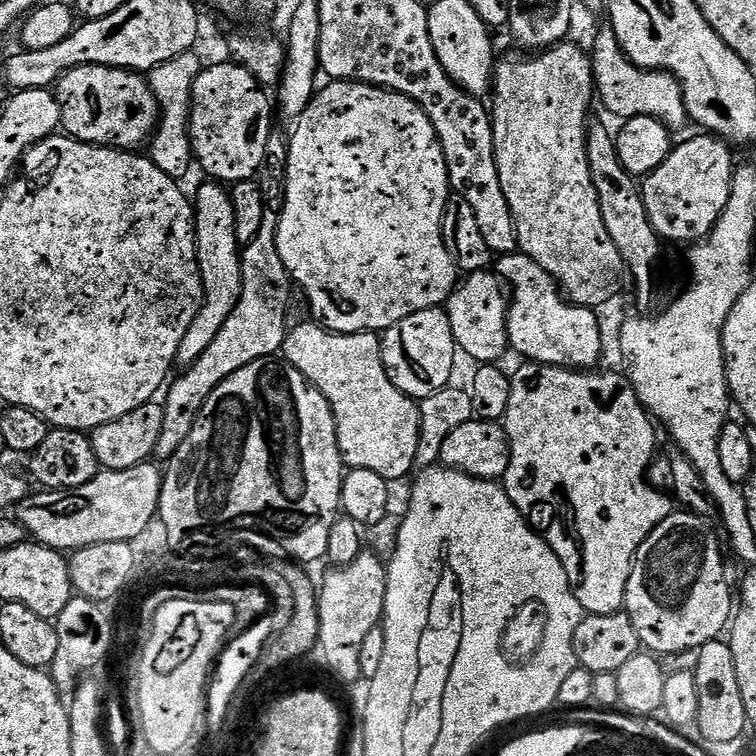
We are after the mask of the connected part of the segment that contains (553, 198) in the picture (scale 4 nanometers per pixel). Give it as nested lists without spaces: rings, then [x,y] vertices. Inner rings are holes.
[[[561,42],[552,48],[537,51],[535,54],[524,54],[521,60],[504,60],[495,65],[494,79],[490,89],[490,115],[492,117],[492,137],[494,138],[494,154],[498,166],[498,178],[502,186],[502,194],[506,194],[506,202],[510,206],[510,214],[516,231],[516,246],[525,256],[529,256],[546,274],[550,274],[556,281],[561,293],[571,303],[580,305],[581,308],[597,309],[600,304],[613,299],[617,295],[616,287],[620,279],[626,276],[624,259],[618,254],[618,246],[614,246],[610,234],[606,231],[606,222],[602,222],[602,210],[598,206],[598,194],[594,190],[594,182],[590,178],[590,168],[586,158],[586,138],[588,137],[588,107],[594,104],[594,81],[592,79],[592,61],[589,53],[584,52],[573,42]]]

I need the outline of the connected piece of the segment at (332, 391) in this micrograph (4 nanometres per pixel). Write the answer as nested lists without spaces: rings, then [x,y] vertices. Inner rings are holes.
[[[315,322],[289,327],[284,338],[283,359],[298,370],[326,398],[336,423],[336,437],[340,447],[340,457],[348,468],[374,470],[390,482],[396,482],[417,467],[415,454],[418,451],[420,410],[417,401],[407,396],[386,374],[386,366],[380,353],[381,337],[375,332],[329,332]]]

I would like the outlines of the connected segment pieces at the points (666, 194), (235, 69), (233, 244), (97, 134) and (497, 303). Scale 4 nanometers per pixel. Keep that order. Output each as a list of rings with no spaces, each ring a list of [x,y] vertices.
[[[696,134],[693,140],[688,140],[685,144],[677,143],[671,154],[642,180],[642,195],[648,220],[652,223],[652,228],[665,241],[677,240],[683,246],[699,242],[704,237],[709,236],[712,227],[718,222],[722,210],[726,210],[728,193],[730,191],[730,173],[734,167],[734,159],[728,153],[729,145],[725,141],[711,134]]]
[[[233,62],[209,63],[201,67],[196,80],[192,83],[192,110],[188,114],[188,140],[192,143],[190,149],[198,168],[205,172],[205,177],[216,182],[225,182],[234,185],[239,180],[251,180],[256,171],[264,164],[264,158],[269,155],[267,150],[268,139],[274,133],[272,127],[272,108],[268,105],[268,96],[265,89],[240,64]]]
[[[204,182],[200,189],[197,190],[196,196],[194,192],[194,211],[196,213],[196,261],[200,267],[200,281],[202,282],[202,290],[204,298],[200,301],[200,309],[194,318],[194,322],[190,322],[190,330],[186,330],[186,336],[182,338],[182,344],[178,346],[176,354],[176,364],[187,366],[194,363],[198,358],[202,358],[202,354],[206,354],[206,346],[210,346],[210,342],[214,342],[214,338],[218,338],[218,330],[222,330],[222,326],[226,326],[226,318],[230,318],[230,314],[234,310],[234,306],[240,297],[242,290],[242,274],[240,273],[240,254],[242,246],[238,242],[238,238],[234,234],[234,206],[232,205],[231,195],[227,191],[224,192],[219,183]]]
[[[101,64],[78,66],[56,81],[54,95],[60,107],[63,131],[74,140],[96,144],[99,148],[143,149],[140,147],[153,139],[152,131],[162,120],[147,79],[126,68],[107,68]]]
[[[495,271],[469,272],[457,283],[446,301],[450,330],[456,339],[457,349],[480,364],[496,364],[499,356],[509,351],[506,318],[508,303],[506,292]]]

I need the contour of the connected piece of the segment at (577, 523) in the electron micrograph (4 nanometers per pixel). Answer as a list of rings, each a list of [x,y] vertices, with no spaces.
[[[524,362],[521,365],[516,373],[514,371],[511,373],[510,406],[506,406],[506,414],[502,421],[502,427],[504,433],[508,435],[508,445],[510,446],[510,466],[504,475],[502,487],[510,498],[510,502],[514,502],[514,506],[520,511],[520,515],[527,520],[531,528],[535,528],[544,537],[547,544],[554,550],[558,562],[562,562],[572,592],[584,607],[585,613],[594,616],[614,614],[624,607],[626,586],[632,573],[632,564],[636,561],[636,551],[642,546],[644,539],[674,511],[673,501],[671,499],[668,501],[662,493],[655,492],[644,481],[644,475],[648,472],[648,463],[651,462],[652,455],[656,452],[657,429],[654,427],[652,417],[645,412],[639,398],[634,394],[634,390],[619,371],[573,370],[558,368],[555,364],[533,364],[531,362]]]

